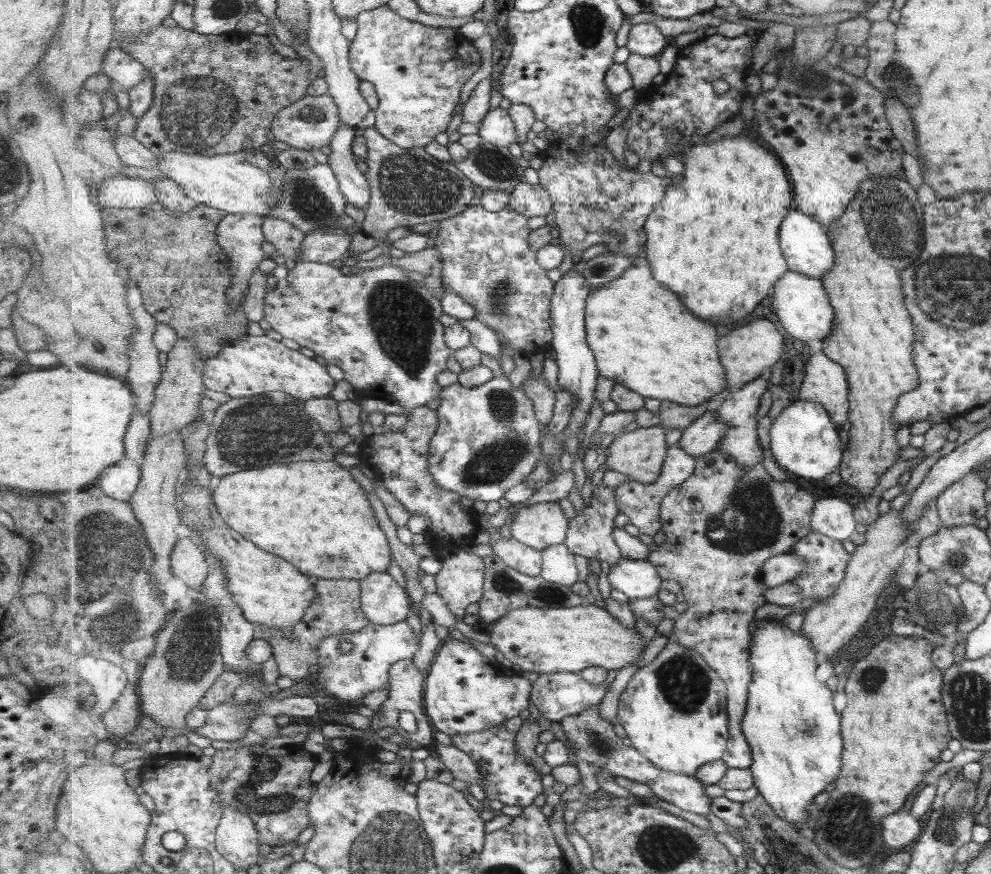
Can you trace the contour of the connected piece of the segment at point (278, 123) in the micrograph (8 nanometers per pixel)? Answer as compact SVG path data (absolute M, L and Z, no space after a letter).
M328 93L322 96L307 96L295 105L281 110L274 118L272 132L276 140L290 145L291 148L308 152L323 148L323 146L331 146L341 125L338 104Z

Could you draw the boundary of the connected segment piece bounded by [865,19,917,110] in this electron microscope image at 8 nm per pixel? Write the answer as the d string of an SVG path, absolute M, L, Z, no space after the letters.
M873 21L871 23L871 36L867 41L869 53L869 65L865 71L865 79L876 87L882 96L885 98L891 97L891 99L899 100L899 103L906 106L906 108L913 109L913 106L917 105L917 86L913 84L911 76L909 76L909 70L903 68L901 64L897 64L897 56L895 56L896 44L894 43L896 25L888 21Z

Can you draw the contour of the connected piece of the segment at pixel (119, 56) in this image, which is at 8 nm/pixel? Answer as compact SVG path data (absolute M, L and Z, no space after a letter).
M112 46L104 60L103 75L109 76L114 86L125 92L145 81L148 69L119 46Z

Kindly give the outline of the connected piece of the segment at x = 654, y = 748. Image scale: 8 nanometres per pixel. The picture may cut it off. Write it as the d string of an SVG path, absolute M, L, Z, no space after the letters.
M668 642L658 657L639 668L621 695L618 723L623 726L632 746L642 751L655 766L691 777L697 776L703 765L721 761L730 741L728 688L706 658L691 649Z

